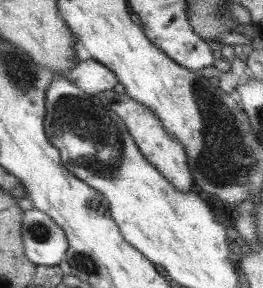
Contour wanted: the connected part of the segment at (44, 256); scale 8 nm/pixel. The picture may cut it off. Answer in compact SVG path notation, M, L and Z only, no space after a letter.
M33 208L22 214L25 254L36 266L59 266L67 254L68 239L48 214Z

